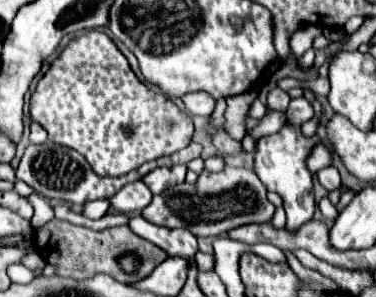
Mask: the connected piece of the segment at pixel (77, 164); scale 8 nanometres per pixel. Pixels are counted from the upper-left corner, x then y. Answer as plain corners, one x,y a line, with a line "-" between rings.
45,142
45,144
39,144
39,146
31,144
25,150
25,156
21,158
19,168
17,168
17,178
23,180
25,184
29,184
37,194
41,194
45,198
57,198
57,200
65,200
65,202
71,202
71,204
85,204
89,200
97,200
97,198
111,198
127,182
141,180
147,172
151,172
151,170
155,170
159,166
187,164
187,162
199,158
199,156
201,156
201,146
191,142
187,148
171,154
171,156
163,156
159,160
147,162
139,170
133,170
133,172
129,172
125,176
119,176
119,178
99,178
97,174
93,174
93,170
89,168
87,160
79,152
75,152
75,150
67,148
67,146
59,146
55,142

